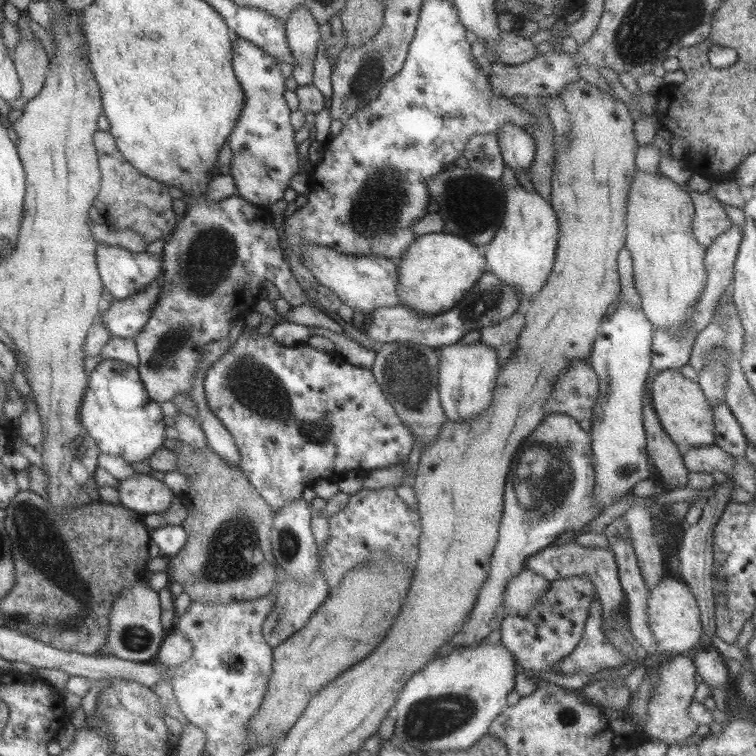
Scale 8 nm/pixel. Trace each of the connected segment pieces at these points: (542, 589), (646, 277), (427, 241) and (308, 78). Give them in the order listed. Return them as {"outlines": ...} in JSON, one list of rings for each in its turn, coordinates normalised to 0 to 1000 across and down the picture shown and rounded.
{"outlines":[[[[693,747],[684,761],[672,769],[667,782],[668,815],[698,816],[701,808],[729,776],[729,769],[702,755]]],[[[843,225],[832,251],[829,270],[829,319],[827,325],[837,341],[837,373],[848,392],[848,407],[866,434],[899,446],[917,415],[922,399],[935,374],[933,353],[934,329],[917,308],[919,275],[913,258],[903,245],[894,243],[872,228]]],[[[587,306],[552,312],[536,331],[526,354],[525,385],[530,402],[560,417],[582,415],[601,407],[646,358],[639,329],[616,315]]],[[[394,9],[377,29],[377,48],[390,77],[388,102],[397,114],[415,108],[415,86],[425,54],[421,29],[405,9]]]]}

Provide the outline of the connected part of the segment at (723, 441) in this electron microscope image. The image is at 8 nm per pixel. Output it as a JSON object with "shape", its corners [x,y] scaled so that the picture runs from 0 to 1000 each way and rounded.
{"shape":[[[960,532],[947,533],[943,540],[946,587],[955,591],[970,604],[985,603],[989,585],[981,571],[980,563],[975,560],[963,541]]]}

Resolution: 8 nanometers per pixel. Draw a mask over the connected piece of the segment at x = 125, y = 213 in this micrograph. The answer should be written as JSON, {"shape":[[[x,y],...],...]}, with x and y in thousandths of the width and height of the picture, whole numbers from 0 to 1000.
{"shape":[[[130,172],[124,177],[123,188],[134,225],[134,247],[123,267],[131,284],[139,294],[159,304],[181,307],[194,323],[220,317],[237,290],[233,279],[228,276],[229,262],[222,255],[224,246],[185,230],[183,224],[161,206],[146,175]]]}

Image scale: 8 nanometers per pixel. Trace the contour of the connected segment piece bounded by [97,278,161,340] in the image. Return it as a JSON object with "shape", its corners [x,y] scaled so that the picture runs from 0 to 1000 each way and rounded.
{"shape":[[[209,368],[184,389],[167,397],[151,397],[144,406],[136,406],[128,427],[136,429],[148,446],[176,450],[177,442],[187,438],[200,419],[212,385],[213,373]]]}

